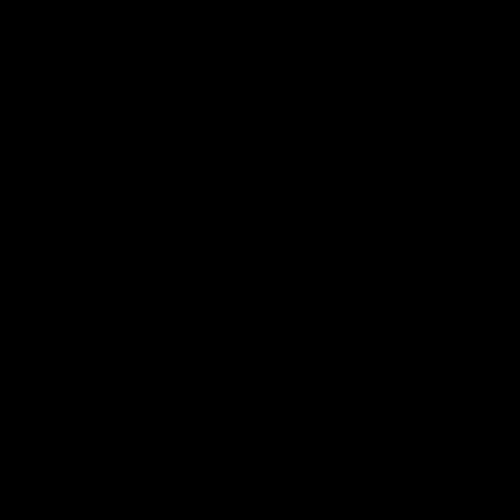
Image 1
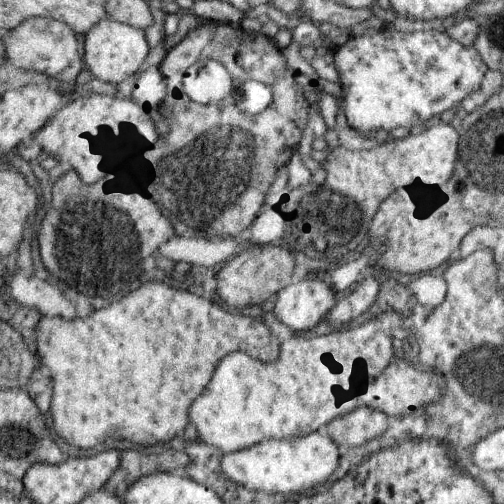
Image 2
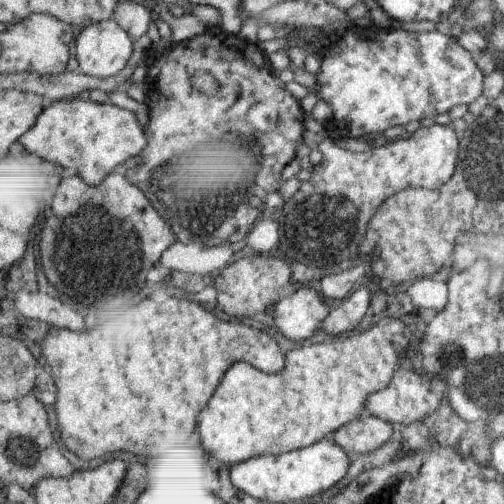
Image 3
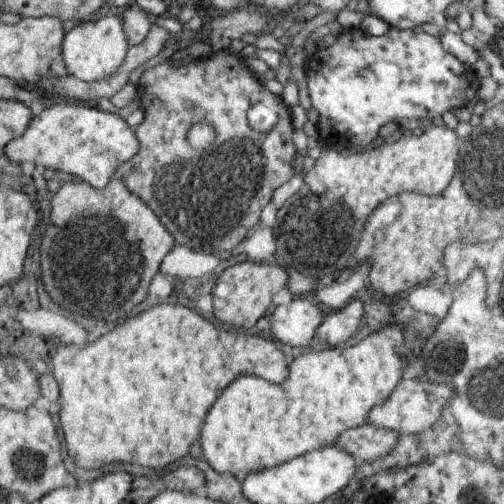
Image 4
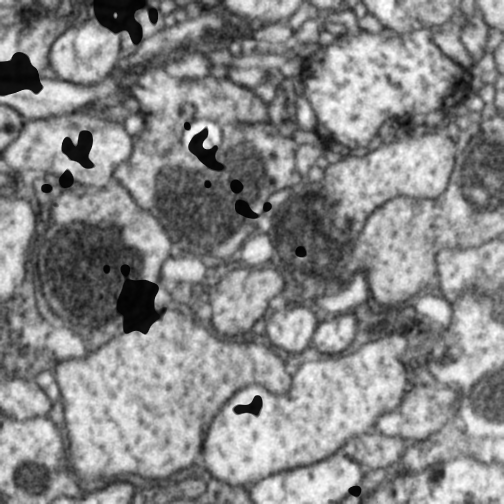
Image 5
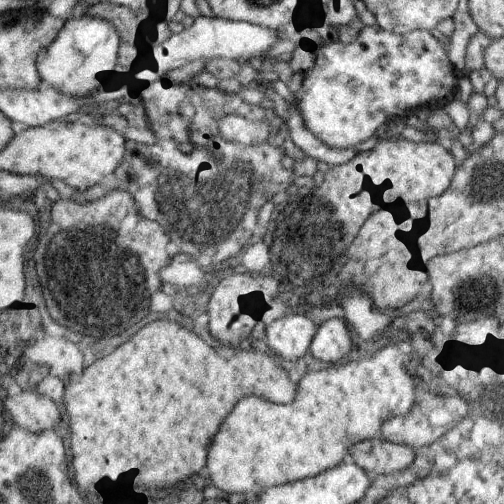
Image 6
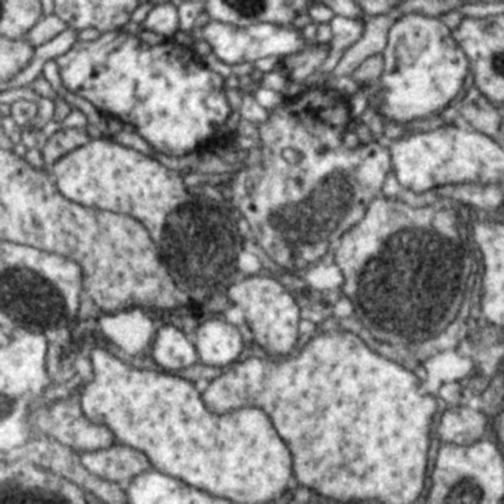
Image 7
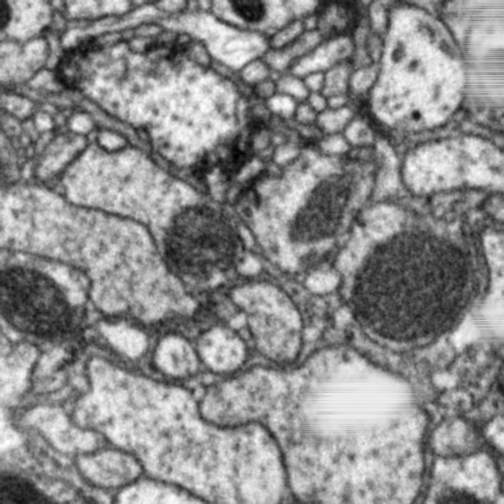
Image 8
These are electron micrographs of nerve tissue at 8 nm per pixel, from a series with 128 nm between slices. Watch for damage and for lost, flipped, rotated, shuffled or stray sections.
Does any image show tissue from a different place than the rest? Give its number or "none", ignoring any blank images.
none

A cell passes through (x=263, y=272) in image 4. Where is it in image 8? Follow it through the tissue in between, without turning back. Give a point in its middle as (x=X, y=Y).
(x=274, y=326)

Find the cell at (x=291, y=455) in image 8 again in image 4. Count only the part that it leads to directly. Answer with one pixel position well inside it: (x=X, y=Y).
(x=138, y=396)

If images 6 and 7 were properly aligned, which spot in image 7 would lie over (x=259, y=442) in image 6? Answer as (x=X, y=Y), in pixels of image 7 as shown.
(x=244, y=442)

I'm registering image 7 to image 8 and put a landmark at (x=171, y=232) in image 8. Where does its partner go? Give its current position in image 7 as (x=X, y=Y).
(x=171, y=232)

